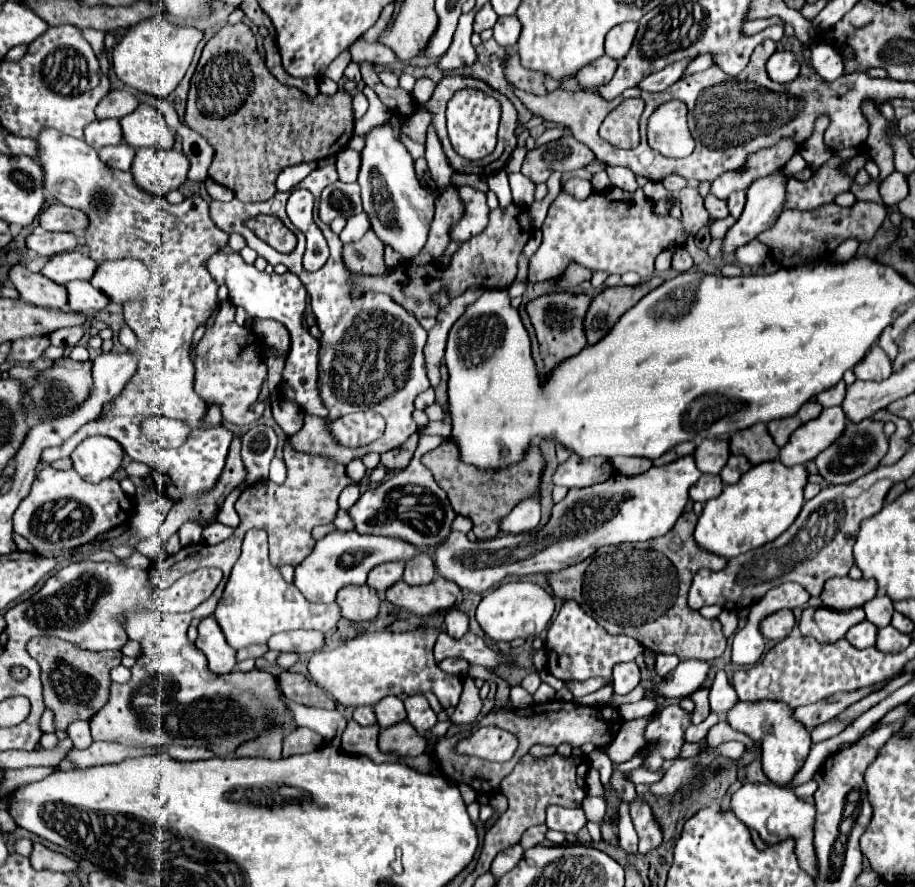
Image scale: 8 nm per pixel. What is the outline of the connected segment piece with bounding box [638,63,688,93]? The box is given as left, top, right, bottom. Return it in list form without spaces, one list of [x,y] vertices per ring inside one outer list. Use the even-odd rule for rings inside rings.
[[[672,63],[672,67],[664,67],[664,71],[656,71],[656,73],[648,75],[648,77],[644,77],[638,83],[638,89],[650,91],[650,93],[664,91],[664,89],[668,89],[670,85],[674,85],[682,77],[686,65],[688,63]]]

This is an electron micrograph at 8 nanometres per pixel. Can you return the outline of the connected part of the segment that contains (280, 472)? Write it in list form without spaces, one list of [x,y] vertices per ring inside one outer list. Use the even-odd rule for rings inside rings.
[[[272,459],[272,465],[270,465],[270,481],[274,483],[282,483],[286,479],[286,465],[282,459]]]

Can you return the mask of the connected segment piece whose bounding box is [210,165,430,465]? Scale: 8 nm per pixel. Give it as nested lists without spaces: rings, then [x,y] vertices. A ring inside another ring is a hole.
[[[326,165],[326,167],[314,169],[306,179],[302,179],[296,185],[298,189],[308,189],[314,195],[314,199],[316,199],[314,221],[322,229],[322,233],[328,241],[328,247],[330,247],[328,261],[324,263],[324,267],[320,271],[314,271],[314,273],[310,273],[302,267],[302,255],[306,249],[304,233],[298,231],[286,215],[286,201],[288,201],[290,193],[276,193],[272,199],[262,201],[262,203],[242,203],[238,199],[232,199],[228,203],[212,201],[210,215],[212,215],[214,223],[226,233],[238,233],[238,225],[244,225],[244,221],[248,221],[250,217],[256,217],[262,213],[274,215],[274,217],[280,217],[284,221],[284,225],[298,237],[296,249],[292,253],[278,253],[272,247],[254,247],[254,251],[260,257],[264,257],[270,265],[278,265],[278,263],[286,265],[290,273],[300,277],[300,281],[304,283],[306,291],[310,295],[310,305],[316,315],[318,329],[322,333],[318,339],[318,343],[320,343],[318,391],[320,391],[320,399],[322,399],[324,407],[328,409],[328,417],[336,419],[344,413],[372,409],[374,413],[384,417],[386,431],[380,439],[376,439],[374,443],[370,443],[366,447],[348,449],[348,447],[340,447],[332,441],[332,437],[326,431],[326,421],[322,417],[306,413],[304,427],[296,435],[290,437],[290,445],[296,451],[310,453],[310,455],[322,455],[334,463],[348,465],[352,459],[360,459],[366,453],[374,451],[374,453],[382,455],[390,449],[396,449],[412,433],[416,433],[418,425],[412,421],[414,397],[430,387],[428,377],[426,377],[426,369],[424,369],[424,355],[422,355],[428,333],[422,329],[422,325],[416,321],[416,317],[412,313],[408,313],[402,305],[398,305],[390,295],[366,293],[360,299],[348,297],[346,281],[350,277],[350,271],[346,271],[346,267],[342,265],[342,243],[340,243],[338,235],[330,229],[330,225],[326,225],[318,217],[320,193],[326,185],[334,183],[336,179],[338,179],[336,167]]]

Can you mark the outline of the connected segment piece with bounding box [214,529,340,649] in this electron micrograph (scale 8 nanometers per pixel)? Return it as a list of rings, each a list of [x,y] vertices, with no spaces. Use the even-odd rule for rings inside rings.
[[[250,529],[242,545],[242,555],[232,569],[222,599],[218,601],[218,607],[214,611],[214,617],[220,623],[226,641],[234,649],[242,649],[250,645],[268,643],[274,633],[290,629],[318,629],[326,633],[338,623],[340,609],[336,603],[318,605],[306,601],[304,595],[300,595],[294,585],[288,585],[282,579],[280,571],[270,565],[266,533],[260,529]]]

